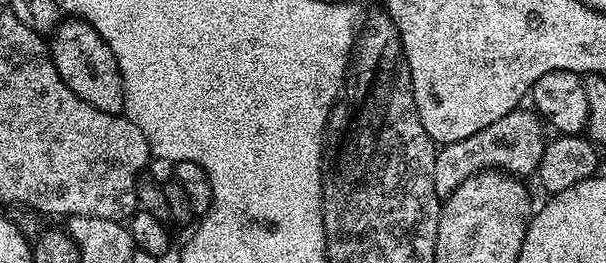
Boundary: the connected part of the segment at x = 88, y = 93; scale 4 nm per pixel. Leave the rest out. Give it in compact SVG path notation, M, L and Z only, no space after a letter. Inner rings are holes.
M66 18L54 29L48 40L48 55L53 60L60 78L76 94L76 98L84 98L88 106L96 106L96 110L104 110L108 114L119 114L124 109L124 86L120 66L104 38L96 34L96 30L86 20Z

